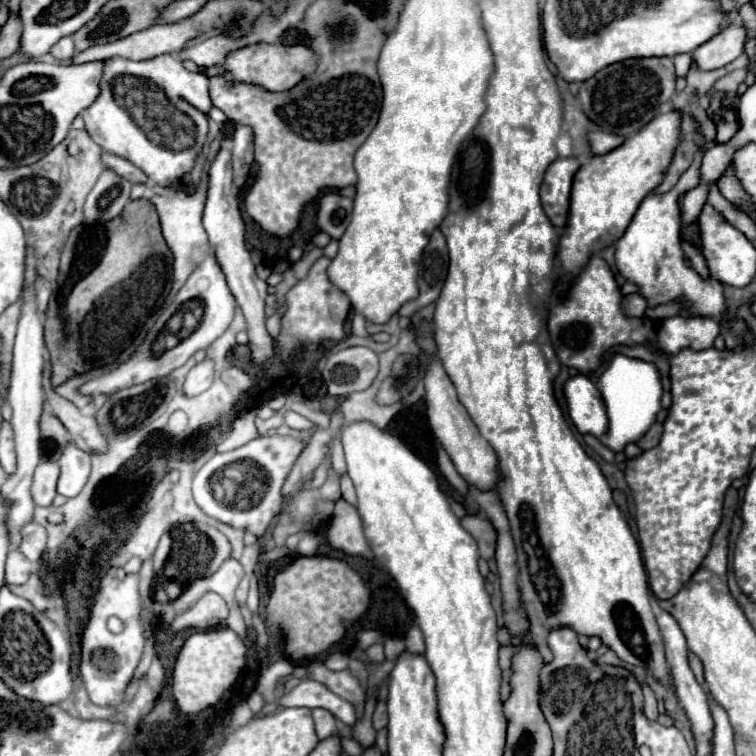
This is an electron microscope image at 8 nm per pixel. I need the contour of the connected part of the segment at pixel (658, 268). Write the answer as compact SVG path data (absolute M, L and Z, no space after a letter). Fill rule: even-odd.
M701 152L695 154L693 164L679 178L673 190L665 194L645 196L637 214L633 216L633 224L629 224L625 234L615 244L615 265L618 272L621 272L627 280L639 286L639 294L647 298L649 306L681 298L699 316L721 318L725 310L721 282L713 278L701 278L693 268L689 268L681 248L681 216L679 216L677 196L699 184L699 164L701 164Z

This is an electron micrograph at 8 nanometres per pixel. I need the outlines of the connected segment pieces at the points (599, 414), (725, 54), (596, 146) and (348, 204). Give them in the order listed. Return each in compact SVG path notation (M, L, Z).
M583 374L567 380L565 384L567 408L573 424L581 434L593 434L601 438L609 428L605 404L601 404L601 392Z
M733 22L727 28L723 28L709 44L703 44L693 52L693 62L699 70L715 70L729 62L733 62L737 56L743 54L747 32L741 22Z
M591 132L589 142L591 142L593 154L607 154L607 152L615 150L617 146L621 146L625 142L625 138L623 136L613 136L609 132Z
M329 192L319 202L317 224L331 238L339 240L345 234L345 228L349 226L351 212L353 212L353 200L351 198Z

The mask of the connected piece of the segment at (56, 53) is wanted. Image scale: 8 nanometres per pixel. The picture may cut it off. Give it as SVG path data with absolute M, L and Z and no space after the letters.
M65 36L61 38L53 48L51 48L51 56L57 60L69 60L69 56L73 56L75 46L73 46L73 38Z

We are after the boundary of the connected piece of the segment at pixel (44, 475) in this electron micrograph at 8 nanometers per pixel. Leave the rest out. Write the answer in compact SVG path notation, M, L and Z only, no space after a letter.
M43 460L37 468L35 468L35 478L33 478L33 486L31 486L31 494L37 506L49 506L55 498L55 486L57 486L57 478L59 478L59 464L51 462L51 460Z

